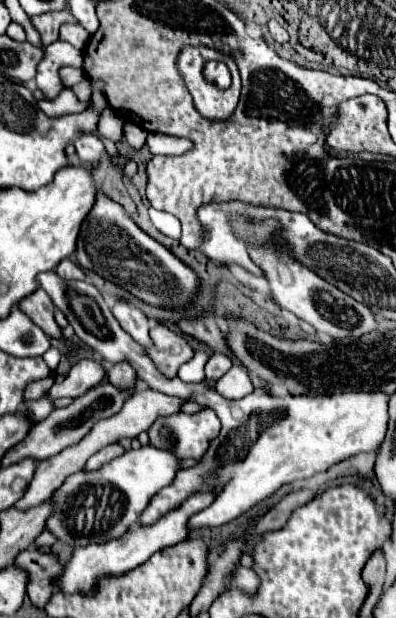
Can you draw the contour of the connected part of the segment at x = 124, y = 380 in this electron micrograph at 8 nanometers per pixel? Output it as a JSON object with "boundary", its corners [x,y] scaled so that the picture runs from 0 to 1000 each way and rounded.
{"boundary":[[[318,586],[288,589],[288,595],[273,602],[273,612],[278,612],[283,625],[293,625],[293,628],[308,628],[308,631],[328,631],[333,628],[333,634],[343,628],[343,602]]]}

